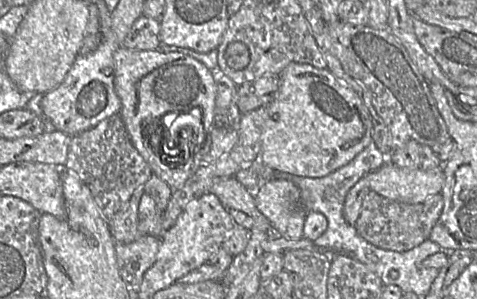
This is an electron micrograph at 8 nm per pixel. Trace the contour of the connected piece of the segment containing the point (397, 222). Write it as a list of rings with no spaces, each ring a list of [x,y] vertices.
[[[369,190],[354,227],[361,237],[379,248],[406,252],[429,239],[443,207],[444,199],[440,193],[429,197],[422,203],[406,204],[390,200]]]

